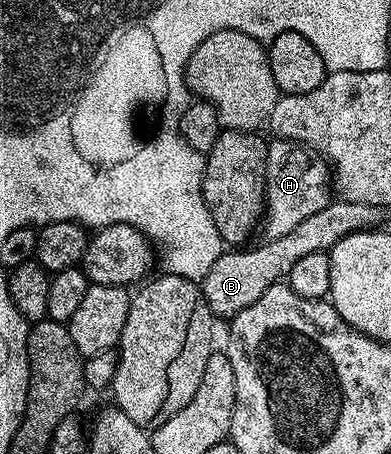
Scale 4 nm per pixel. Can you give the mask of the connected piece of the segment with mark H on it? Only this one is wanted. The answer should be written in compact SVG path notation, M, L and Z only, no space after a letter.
M277 142L269 144L269 159L265 161L265 207L267 211L263 216L263 228L265 224L264 239L266 241L283 238L283 234L291 234L291 230L295 230L295 226L299 226L303 218L311 218L311 214L319 214L319 210L323 210L331 203L331 195L329 196L329 188L331 192L330 165L304 147L290 147L285 142L277 143L281 145L275 143Z

